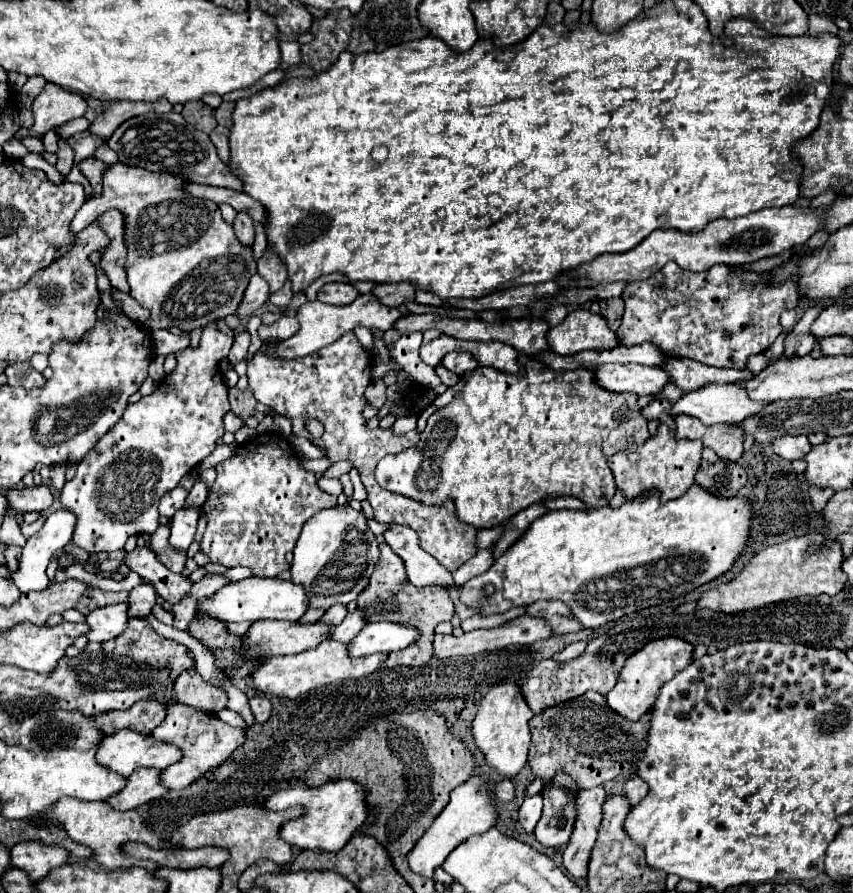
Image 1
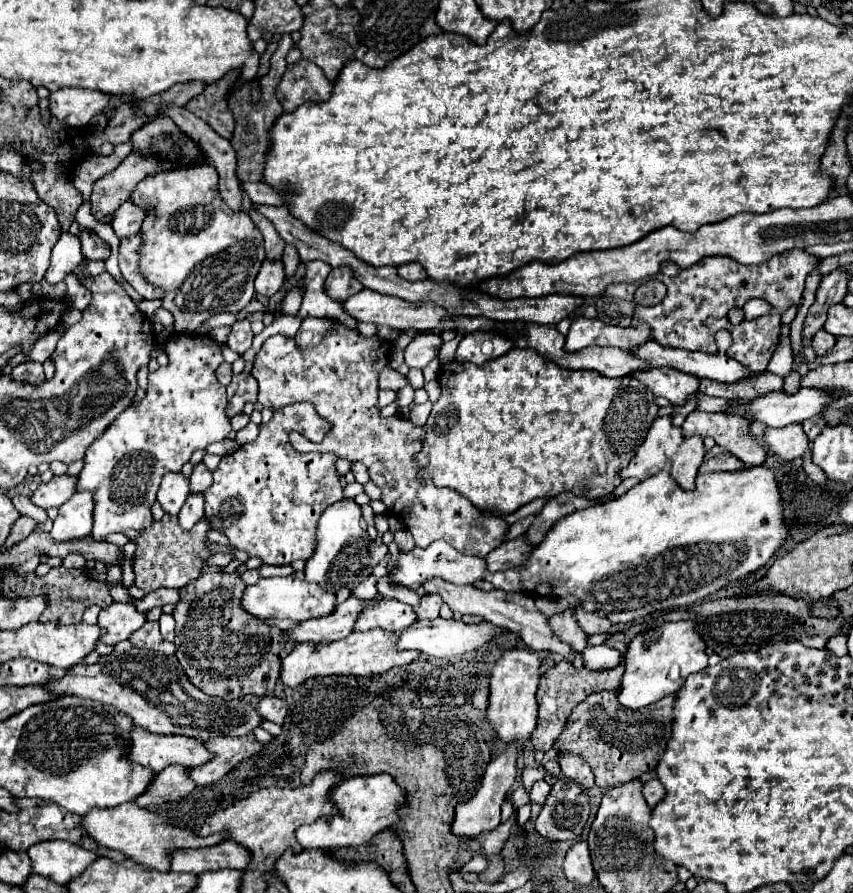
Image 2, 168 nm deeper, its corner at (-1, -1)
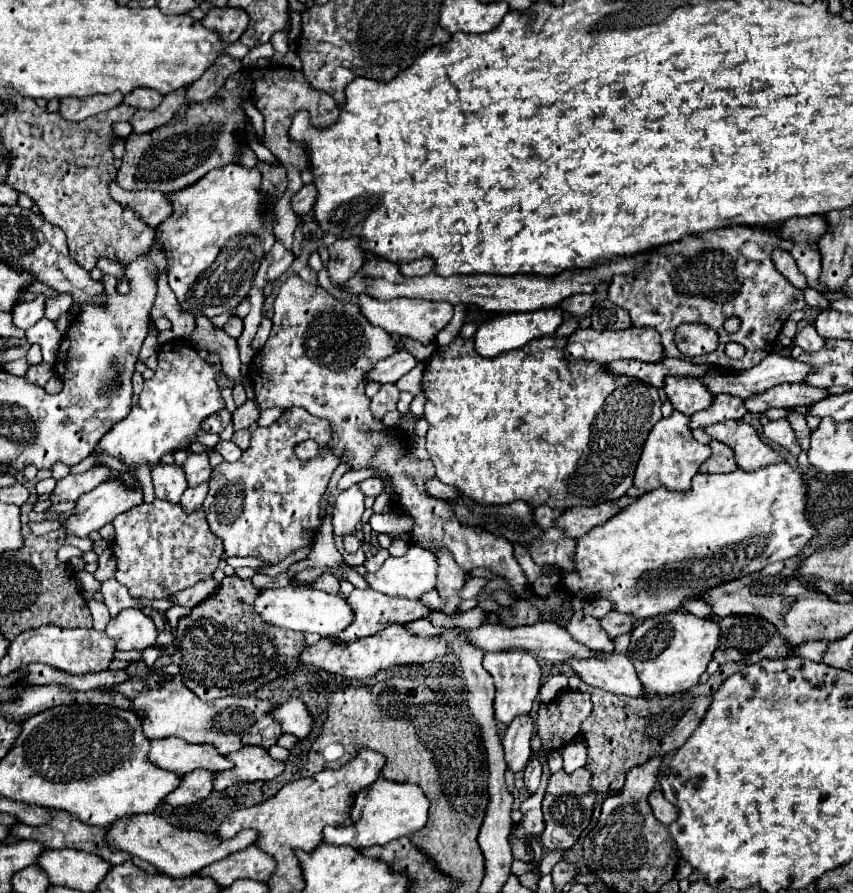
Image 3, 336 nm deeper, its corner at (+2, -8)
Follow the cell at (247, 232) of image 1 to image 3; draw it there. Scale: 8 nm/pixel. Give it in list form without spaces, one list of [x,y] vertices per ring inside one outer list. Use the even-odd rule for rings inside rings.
[[[136,89],[136,93],[132,93],[132,97],[124,97],[124,105],[136,107],[136,109],[156,109],[162,103],[162,95],[152,91],[152,89]]]

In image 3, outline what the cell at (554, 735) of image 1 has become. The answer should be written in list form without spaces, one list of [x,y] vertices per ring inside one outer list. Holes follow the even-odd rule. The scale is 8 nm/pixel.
[[[726,663],[710,675],[706,683],[698,683],[686,693],[676,693],[674,697],[664,699],[642,699],[628,695],[614,695],[604,689],[590,689],[594,709],[580,725],[580,741],[588,749],[586,769],[592,773],[590,787],[596,793],[618,793],[624,787],[626,773],[632,767],[644,765],[648,759],[666,757],[676,751],[684,741],[692,735],[700,717],[704,717],[710,705],[710,693],[718,689],[718,685],[732,673],[740,671],[742,663]]]

